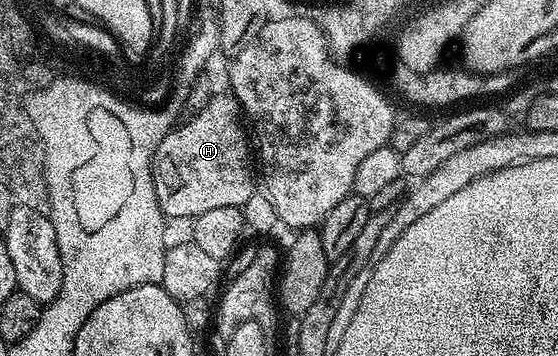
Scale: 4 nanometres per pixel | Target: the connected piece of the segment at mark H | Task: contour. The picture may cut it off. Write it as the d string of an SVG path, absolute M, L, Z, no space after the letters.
M215 94L212 101L204 109L189 116L190 119L186 123L184 121L171 128L171 131L157 146L151 167L157 201L167 218L187 217L187 219L193 219L200 213L220 209L221 206L241 207L256 190L250 161L252 147L251 144L250 147L248 145L250 139L244 124L242 110L234 96L225 94Z

